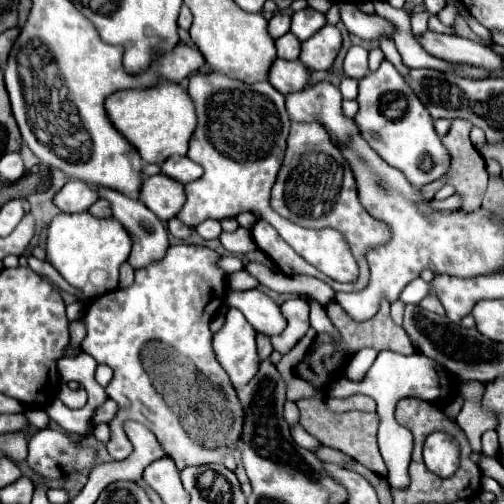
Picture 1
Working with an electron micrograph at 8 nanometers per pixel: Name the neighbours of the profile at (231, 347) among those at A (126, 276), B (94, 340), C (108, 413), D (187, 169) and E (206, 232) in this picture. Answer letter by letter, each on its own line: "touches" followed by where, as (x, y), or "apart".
A: apart
B: touches (221, 365)
C: apart
D: apart
E: apart

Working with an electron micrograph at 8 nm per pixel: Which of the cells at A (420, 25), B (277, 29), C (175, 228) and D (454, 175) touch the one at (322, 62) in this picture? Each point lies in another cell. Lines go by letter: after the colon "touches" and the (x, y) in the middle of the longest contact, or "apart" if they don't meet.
A: apart
B: apart
C: apart
D: apart

